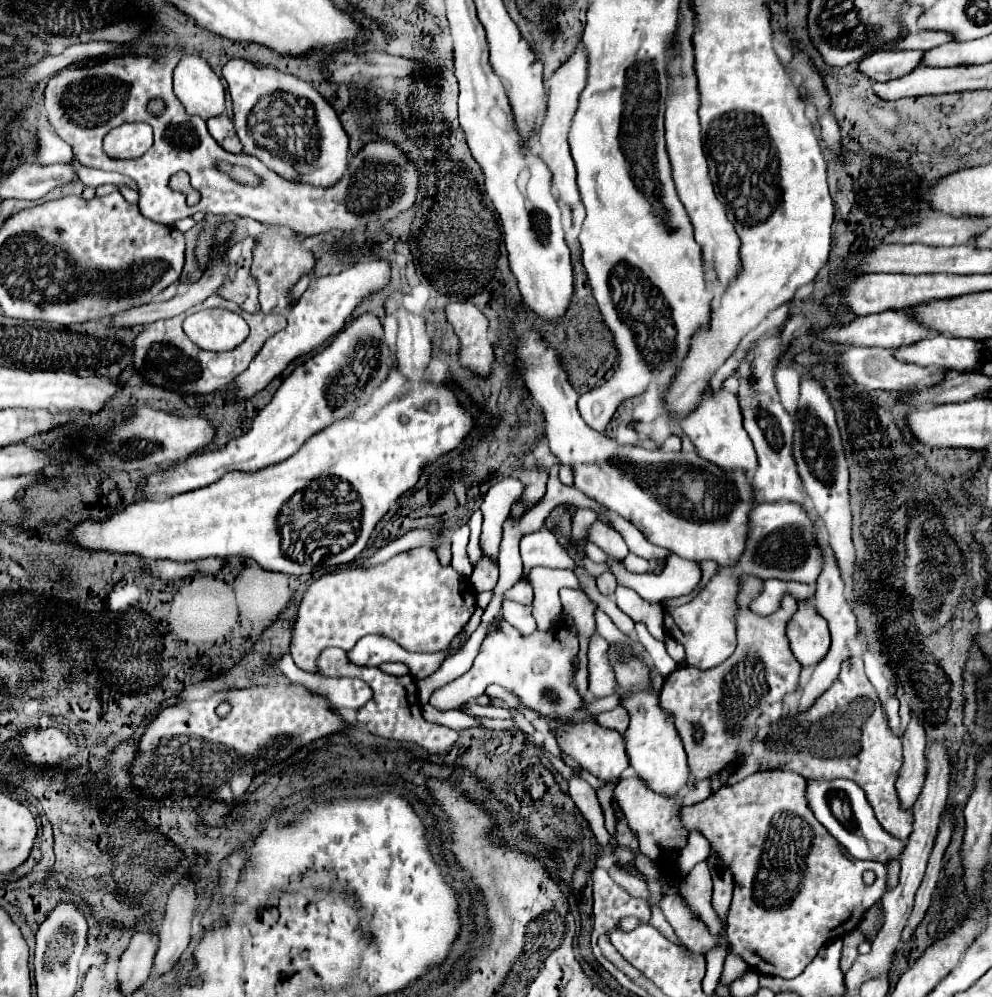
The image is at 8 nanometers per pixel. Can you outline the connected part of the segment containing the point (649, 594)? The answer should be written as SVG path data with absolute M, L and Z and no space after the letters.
M587 543L587 557L589 557L591 561L595 561L595 563L605 563L605 565L609 567L609 571L617 577L617 583L619 583L619 585L625 585L625 587L637 591L643 599L647 599L647 601L651 601L651 603L661 603L663 599L669 599L669 597L689 595L689 593L697 587L697 583L699 583L699 579L701 579L701 569L699 569L699 565L697 565L695 561L687 561L687 559L681 559L681 557L677 557L677 555L671 555L671 557L667 559L667 567L663 569L661 575L655 575L655 573L631 573L631 571L625 569L625 565L623 565L621 559L615 559L615 557L607 555L603 549L599 549L599 547L593 545L593 543Z

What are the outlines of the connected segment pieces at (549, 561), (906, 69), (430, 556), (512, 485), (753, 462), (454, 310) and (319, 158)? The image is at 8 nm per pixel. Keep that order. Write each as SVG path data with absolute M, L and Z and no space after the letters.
M545 527L521 539L521 559L523 559L521 579L525 579L533 567L563 567L571 571L575 569L573 559L559 545L555 535Z
M875 51L863 57L859 73L873 81L889 81L911 73L919 67L923 51Z
M429 547L405 551L367 569L341 567L324 574L305 591L290 654L300 669L315 673L321 649L353 649L369 633L385 635L407 651L443 651L473 615L473 605L475 589L471 593L469 581L451 565L441 565L435 549Z
M505 477L497 485L493 485L481 505L483 513L483 533L481 533L481 551L497 561L499 543L503 535L503 523L509 517L513 501L521 495L523 485L513 477Z
M721 387L715 393L707 391L703 403L689 417L683 417L679 421L679 425L689 435L689 439L695 443L697 453L705 461L709 461L721 469L741 469L745 473L749 473L751 469L757 469L757 455L755 455L749 435L743 429L739 401L727 389Z
M449 303L447 321L461 339L459 357L465 367L479 377L489 377L493 363L493 347L487 335L487 317L471 303Z
M229 59L223 67L223 77L227 79L229 93L233 99L233 123L237 135L243 143L243 153L255 155L261 159L271 171L279 173L287 181L311 183L313 187L333 187L347 169L347 153L349 153L349 137L343 131L343 125L335 113L335 109L305 81L281 73L275 67L257 67L243 59Z

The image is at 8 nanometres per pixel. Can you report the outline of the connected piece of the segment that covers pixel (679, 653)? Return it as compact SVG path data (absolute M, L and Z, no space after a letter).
M668 638L665 641L667 653L673 657L673 660L677 663L683 663L685 659L685 649L681 643L673 638Z

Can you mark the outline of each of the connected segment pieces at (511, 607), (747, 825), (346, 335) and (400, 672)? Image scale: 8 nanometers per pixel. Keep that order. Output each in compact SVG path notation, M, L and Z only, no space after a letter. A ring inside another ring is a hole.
M503 601L503 617L513 625L517 627L523 635L531 635L537 625L535 625L535 619L531 615L531 607L525 607L525 605L517 605L515 601Z
M759 771L747 779L743 779L741 783L733 785L733 787L721 787L715 795L707 797L705 801L697 803L697 805L691 805L691 807L685 807L685 811L681 813L683 815L683 823L689 831L693 829L699 829L711 843L711 849L717 851L717 855L723 857L725 865L731 865L731 873L735 877L735 893L733 893L733 901L731 901L731 909L729 909L729 915L727 915L727 925L729 925L729 941L731 941L731 949L733 953L741 955L745 959L745 963L753 969L757 969L757 973L763 973L763 975L779 975L783 979L793 979L797 977L805 965L809 965L809 961L813 961L813 957L817 955L817 951L825 945L825 941L831 941L835 937L841 937L841 935L847 935L851 933L863 919L863 913L875 905L881 895L885 893L885 879L887 879L887 871L885 871L885 865L879 863L879 861L855 861L849 857L849 853L841 847L841 843L835 841L835 837L811 815L811 809L805 801L805 785L807 781L797 775L797 773L791 773L791 771ZM863 871L875 871L877 879L873 885L865 885L863 883Z
M373 313L359 315L351 325L341 329L341 333L337 333L333 337L333 341L321 353L313 355L311 359L301 363L289 377L285 377L285 381L281 383L281 387L273 395L271 403L265 409L261 409L257 413L257 417L253 419L253 427L251 427L251 431L247 435L229 441L221 449L207 449L203 453L191 455L185 461L175 463L173 469L167 471L167 473L151 475L149 479L143 481L143 493L149 495L149 497L187 493L187 491L193 491L193 489L207 487L207 485L215 483L217 479L221 479L229 471L257 471L261 467L269 467L269 465L285 461L297 449L301 449L301 445L309 437L313 437L315 433L319 433L321 429L331 425L333 421L351 415L359 405L365 405L371 399L371 393L387 379L391 365L397 363L395 353L391 351L391 347L383 339L385 339L385 333L383 333L383 325L381 325L379 317L375 317Z
M383 663L379 668L390 675L403 676L409 674L408 667L403 663Z

